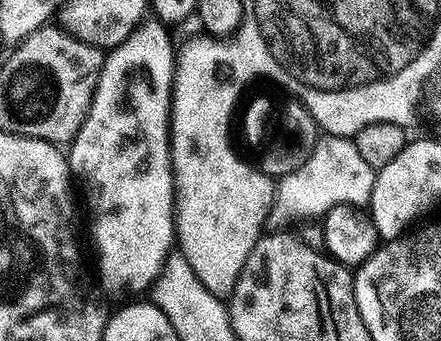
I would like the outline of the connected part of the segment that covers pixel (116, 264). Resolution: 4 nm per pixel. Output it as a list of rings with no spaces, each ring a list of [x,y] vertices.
[[[155,18],[145,19],[139,24],[118,47],[111,49],[104,57],[102,74],[98,78],[96,93],[88,111],[86,122],[78,130],[70,147],[67,149],[68,171],[73,177],[80,179],[84,187],[84,204],[88,207],[88,216],[92,220],[100,220],[100,264],[104,267],[104,280],[112,288],[120,292],[144,292],[151,289],[152,284],[160,276],[170,253],[174,248],[176,238],[176,180],[172,176],[172,81],[174,79],[174,48],[168,37],[169,29]]]

